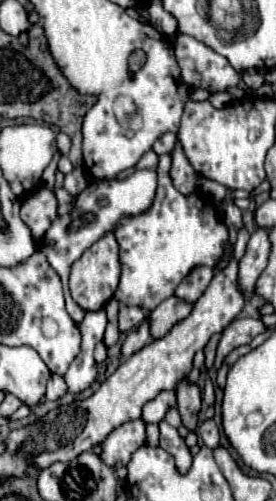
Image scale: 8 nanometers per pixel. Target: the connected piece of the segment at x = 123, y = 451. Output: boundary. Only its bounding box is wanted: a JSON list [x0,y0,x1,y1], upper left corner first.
[100,419,146,467]

